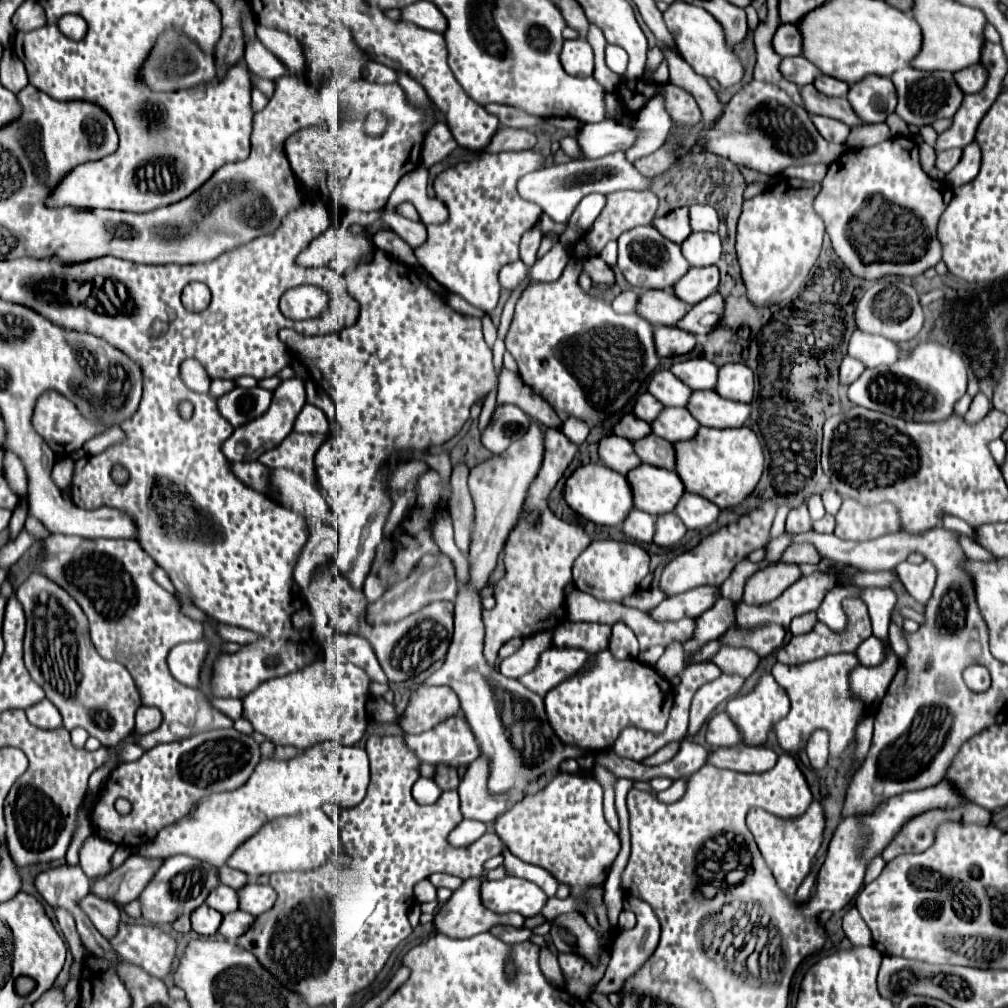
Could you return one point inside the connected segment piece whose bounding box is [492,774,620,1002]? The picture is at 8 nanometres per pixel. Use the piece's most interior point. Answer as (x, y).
(562, 829)

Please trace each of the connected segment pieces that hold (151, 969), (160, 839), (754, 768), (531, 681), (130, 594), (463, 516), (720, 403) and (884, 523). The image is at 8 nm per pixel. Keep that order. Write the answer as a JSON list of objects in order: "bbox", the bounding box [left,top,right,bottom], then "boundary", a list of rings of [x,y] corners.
[{"bbox":[110,924,176,978],"boundary":[[[120,924],[110,944],[120,960],[136,964],[156,978],[170,972],[176,954],[174,938],[152,924]]]},{"bbox":[138,742,368,868],"boundary":[[[324,742],[314,744],[290,760],[262,760],[244,786],[232,792],[204,796],[184,820],[162,828],[156,840],[142,844],[138,853],[150,860],[166,860],[176,854],[186,854],[196,860],[208,860],[208,864],[220,868],[242,842],[260,830],[262,824],[280,816],[320,808],[326,802],[354,808],[364,800],[368,782],[368,754],[358,746]]]},{"bbox":[708,746,776,772],"boundary":[[[732,746],[732,748],[714,748],[708,754],[708,764],[716,768],[728,768],[734,772],[766,772],[776,764],[776,752],[760,746]]]},{"bbox":[520,648,588,696],"boundary":[[[552,648],[540,656],[534,672],[520,678],[520,682],[532,692],[546,696],[556,684],[576,674],[588,660],[588,652],[580,648]]]},{"bbox":[34,534,232,750],"boundary":[[[52,534],[44,542],[42,552],[46,556],[42,562],[36,558],[34,568],[62,586],[80,604],[88,616],[92,644],[98,654],[106,660],[124,664],[140,688],[144,704],[156,706],[164,714],[158,730],[136,740],[142,750],[150,750],[164,742],[176,742],[202,730],[232,728],[232,720],[218,712],[198,688],[188,688],[172,678],[166,666],[168,652],[180,642],[200,640],[200,636],[204,636],[204,626],[184,616],[174,596],[154,582],[152,570],[156,568],[156,562],[136,540],[88,540]]]},{"bbox":[448,464,474,554],"boundary":[[[458,464],[452,470],[452,480],[450,480],[452,494],[450,494],[450,504],[448,504],[448,514],[450,514],[452,526],[454,526],[454,540],[456,540],[456,546],[464,554],[468,554],[470,524],[472,524],[472,514],[474,514],[466,478],[468,478],[468,468],[464,464]]]},{"bbox":[686,390,750,428],"boundary":[[[714,390],[694,392],[686,410],[700,422],[700,426],[710,428],[738,428],[744,426],[750,416],[748,404],[720,398]]]},{"bbox":[834,498,900,540],"boundary":[[[844,498],[836,514],[834,534],[842,540],[872,540],[894,532],[900,532],[900,514],[894,504],[862,506],[856,500]]]}]

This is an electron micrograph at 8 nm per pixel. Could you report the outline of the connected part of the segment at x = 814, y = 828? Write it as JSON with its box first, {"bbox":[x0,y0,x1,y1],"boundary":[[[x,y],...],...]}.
{"bbox":[748,800,824,896],"boundary":[[[814,800],[808,808],[808,812],[804,812],[804,816],[794,818],[794,820],[782,820],[776,818],[774,814],[768,814],[766,810],[754,808],[748,812],[748,828],[756,838],[756,844],[766,860],[766,864],[770,866],[778,886],[788,894],[794,896],[798,886],[802,884],[802,880],[808,876],[810,872],[810,864],[814,854],[818,852],[820,844],[822,844],[822,832],[824,832],[824,812],[820,808],[820,804]]]}

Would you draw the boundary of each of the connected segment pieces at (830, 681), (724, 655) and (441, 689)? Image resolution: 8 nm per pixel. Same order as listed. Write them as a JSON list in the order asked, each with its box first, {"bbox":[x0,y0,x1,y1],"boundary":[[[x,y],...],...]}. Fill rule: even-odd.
[{"bbox":[772,654,866,756],"boundary":[[[832,654],[832,656],[824,656],[820,660],[814,660],[814,662],[806,662],[806,664],[800,664],[800,666],[786,666],[786,664],[774,664],[772,668],[772,676],[774,680],[778,682],[778,686],[784,688],[784,692],[788,694],[790,698],[790,714],[786,718],[782,718],[778,724],[774,724],[774,732],[780,740],[780,746],[786,750],[786,752],[792,752],[796,754],[800,748],[806,746],[810,734],[818,728],[824,728],[830,732],[830,754],[832,756],[838,756],[850,742],[854,742],[854,732],[856,732],[856,726],[858,722],[862,720],[862,716],[866,714],[866,706],[856,700],[852,694],[850,694],[850,686],[848,686],[848,672],[858,664],[856,656],[854,654]]]},{"bbox":[712,648,760,676],"boundary":[[[722,648],[714,658],[712,662],[720,668],[720,670],[728,670],[728,672],[734,672],[734,674],[742,674],[742,676],[750,676],[758,662],[760,662],[760,656],[756,656],[752,650],[746,650],[746,648]]]},{"bbox":[400,686,460,734],"boundary":[[[412,686],[412,696],[400,716],[404,734],[420,734],[460,712],[458,696],[446,686]]]}]

